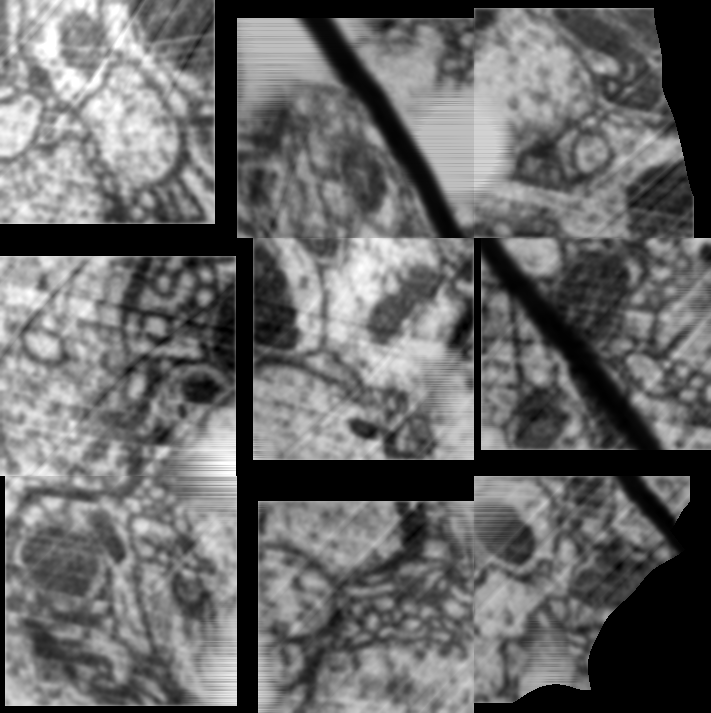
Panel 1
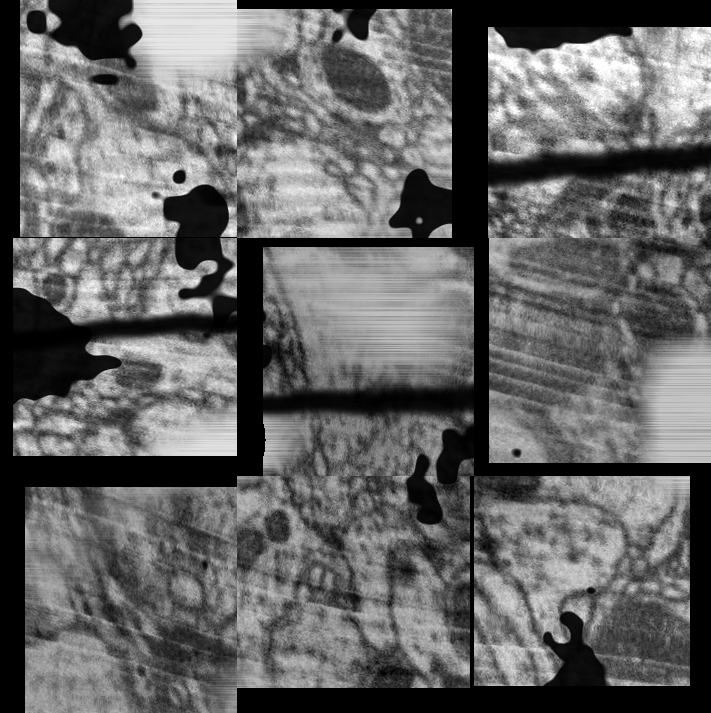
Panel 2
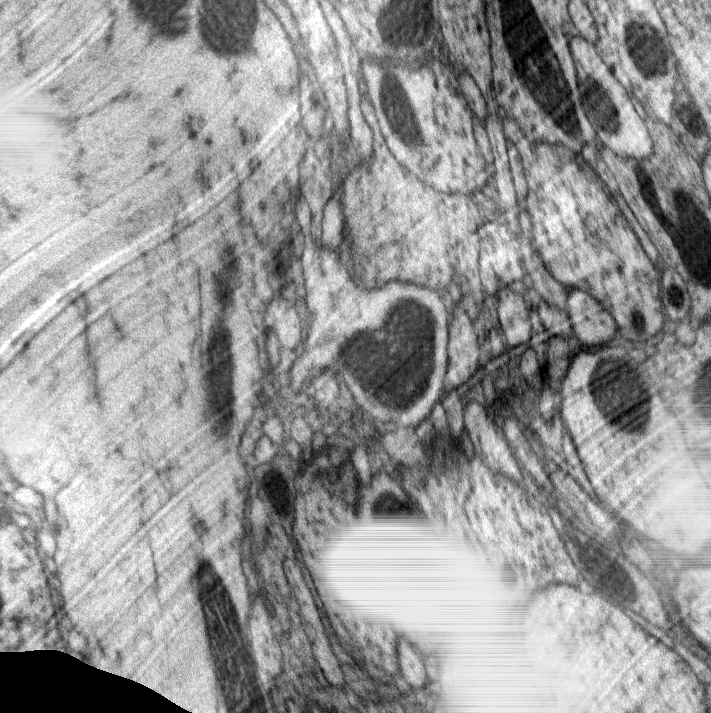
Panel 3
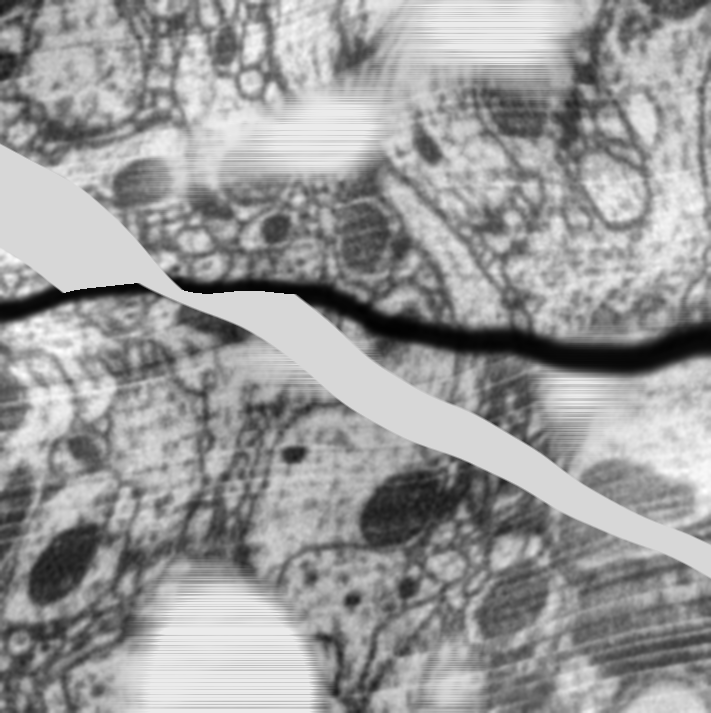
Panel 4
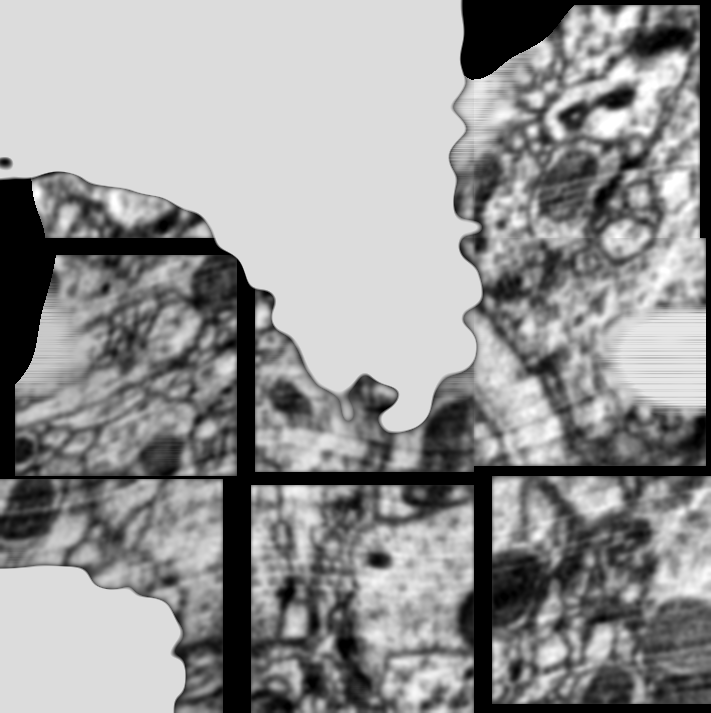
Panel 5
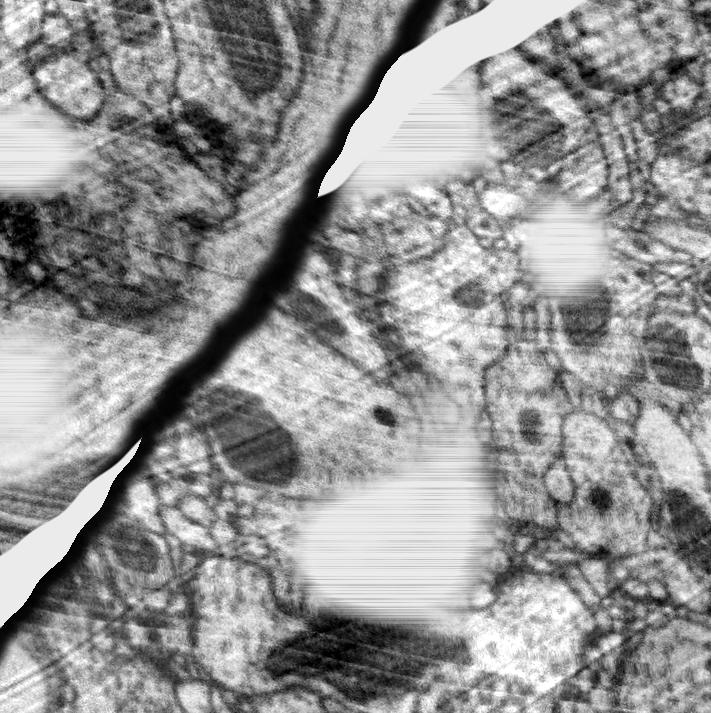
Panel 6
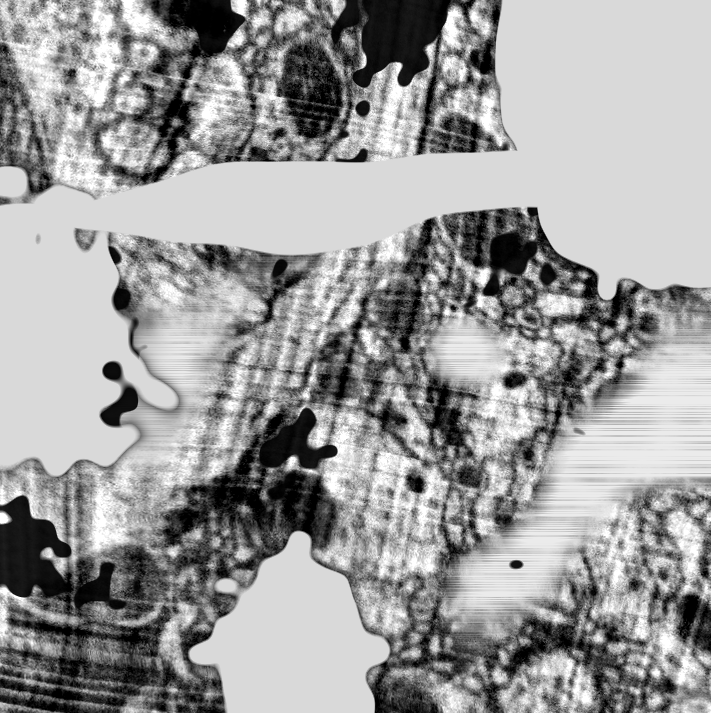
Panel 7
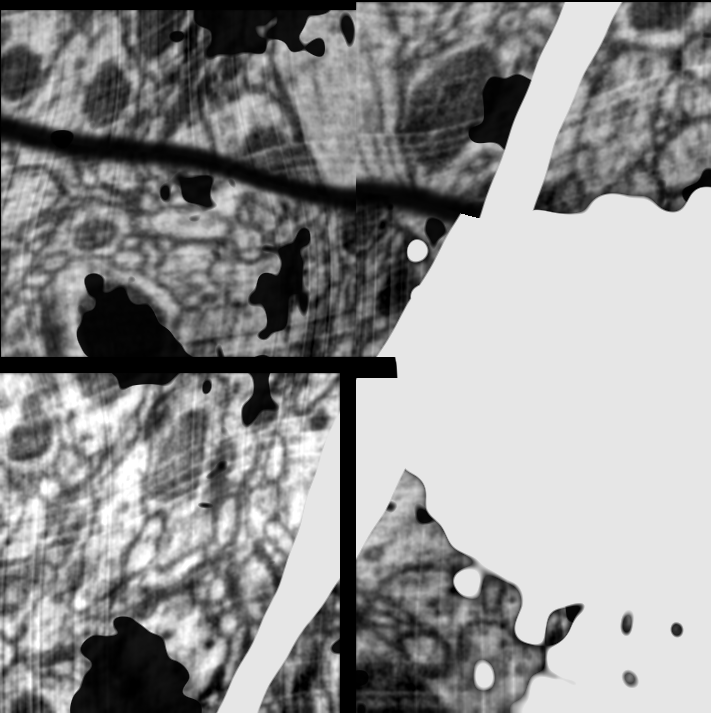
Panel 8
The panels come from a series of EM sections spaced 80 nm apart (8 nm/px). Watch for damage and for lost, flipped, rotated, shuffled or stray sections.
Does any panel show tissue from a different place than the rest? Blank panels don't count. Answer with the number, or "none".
3

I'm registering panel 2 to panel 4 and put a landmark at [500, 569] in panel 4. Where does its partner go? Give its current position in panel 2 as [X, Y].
[678, 289]

